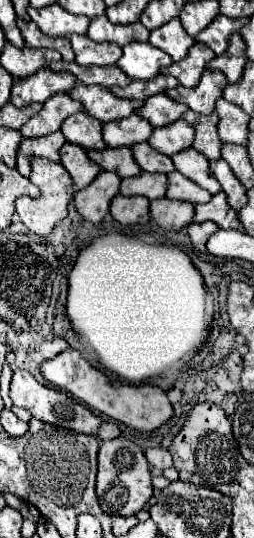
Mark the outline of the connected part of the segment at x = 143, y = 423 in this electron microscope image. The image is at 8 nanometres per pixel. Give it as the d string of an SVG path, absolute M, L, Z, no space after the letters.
M73 348L57 354L51 360L45 360L41 364L41 374L55 388L71 392L81 402L85 402L89 408L93 408L93 410L97 410L101 414L107 414L109 418L113 418L117 422L123 422L123 424L127 424L127 426L131 426L135 430L141 430L141 432L151 432L151 430L159 428L173 414L173 406L171 406L171 402L167 400L167 396L165 396L165 392L161 388L151 386L151 384L141 384L141 386L131 386L131 388L129 388L129 384L111 384L101 370L93 368Z

